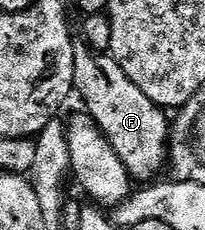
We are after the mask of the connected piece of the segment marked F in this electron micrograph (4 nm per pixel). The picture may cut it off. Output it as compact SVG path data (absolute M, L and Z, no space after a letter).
M88 45L75 46L73 90L76 98L79 97L85 102L84 110L95 120L97 128L107 137L111 149L115 149L119 161L127 169L130 180L145 179L141 181L153 181L160 176L157 174L161 170L166 170L169 136L171 134L170 116L165 116L168 114L153 103L151 97L147 97L147 93L143 93L143 89L139 89L135 85L135 81L131 81L131 77L127 77L123 73L123 69L119 69L119 65L112 55L95 53L93 48Z

